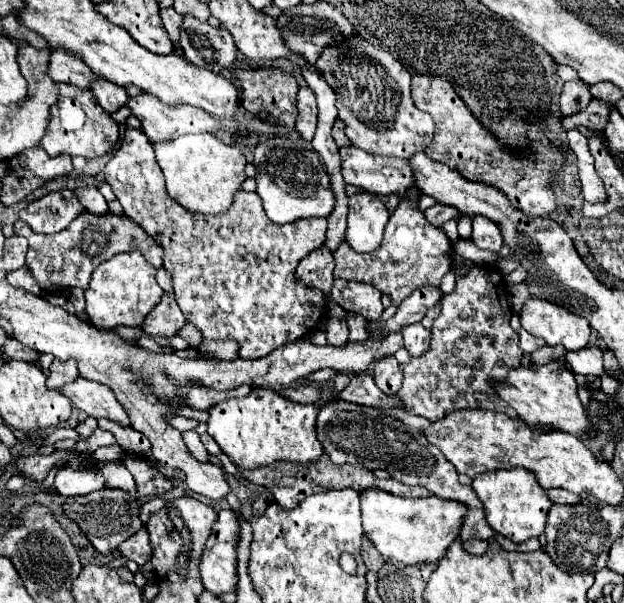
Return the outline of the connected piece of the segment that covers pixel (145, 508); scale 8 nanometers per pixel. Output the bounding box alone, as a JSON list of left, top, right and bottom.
[139,498,165,524]

